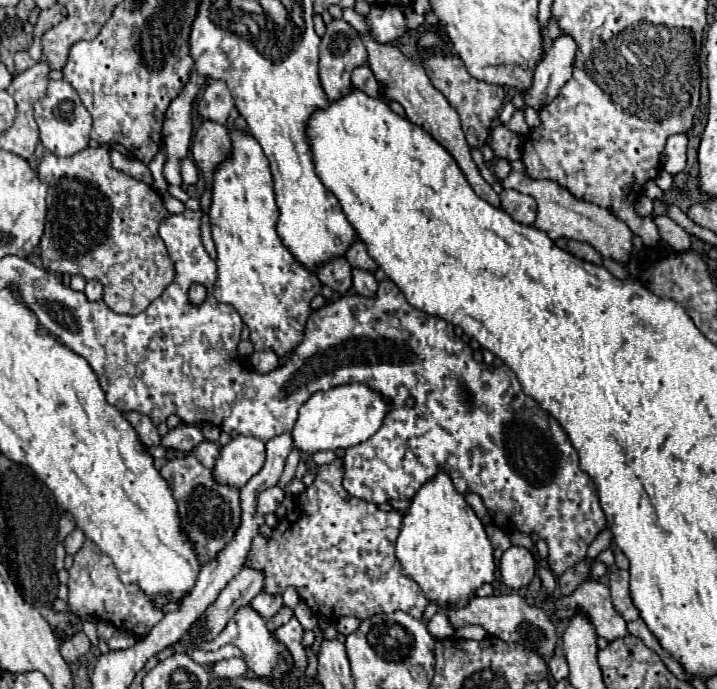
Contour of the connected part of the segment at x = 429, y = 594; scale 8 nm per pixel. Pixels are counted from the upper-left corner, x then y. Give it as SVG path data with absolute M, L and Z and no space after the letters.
M437 474L415 494L403 516L397 558L403 574L413 578L425 598L443 610L467 606L477 588L495 580L493 546L485 528L447 474Z

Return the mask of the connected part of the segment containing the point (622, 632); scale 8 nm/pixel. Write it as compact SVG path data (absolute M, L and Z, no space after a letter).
M587 580L571 596L563 596L557 602L557 614L561 618L571 618L575 608L579 608L587 616L591 616L597 634L607 638L609 642L629 636L627 622L615 610L615 606L611 602L611 592L605 584L601 584L597 580Z

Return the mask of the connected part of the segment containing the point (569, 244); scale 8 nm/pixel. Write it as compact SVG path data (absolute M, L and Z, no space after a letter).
M561 238L555 244L561 246L563 250L567 250L567 252L571 252L575 258L581 258L581 260L587 260L587 262L593 262L593 264L601 264L603 262L601 254L597 254L597 250L593 250L593 246L589 246L585 242L575 242L575 240Z

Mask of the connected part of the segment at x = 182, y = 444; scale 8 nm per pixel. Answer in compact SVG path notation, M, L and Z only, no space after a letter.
M179 424L177 428L173 428L171 432L165 434L163 448L173 448L173 450L179 450L179 452L189 452L197 444L201 444L203 440L205 438L203 438L201 430L195 424Z

